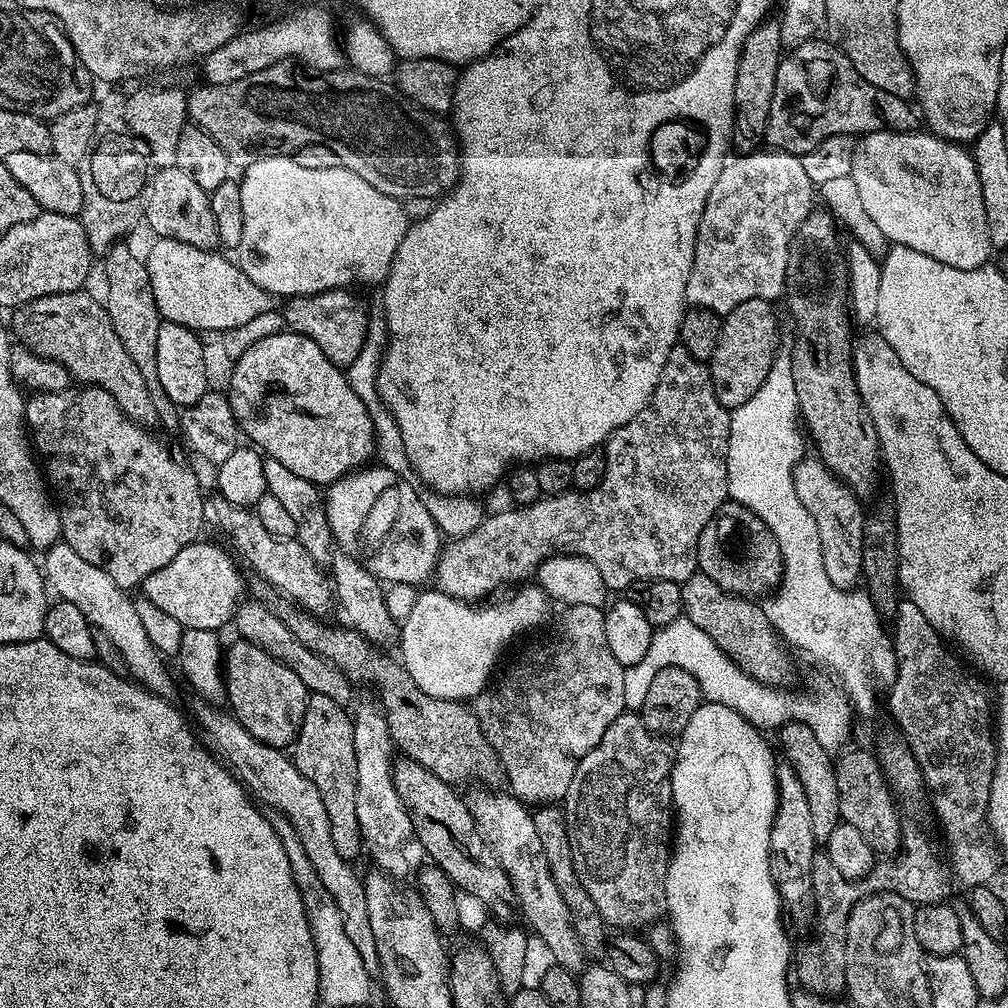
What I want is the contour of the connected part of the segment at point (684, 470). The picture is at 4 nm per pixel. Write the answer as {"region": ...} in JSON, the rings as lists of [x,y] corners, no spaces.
{"region":[[[683,346],[673,348],[672,353],[668,355],[666,366],[660,375],[658,386],[654,390],[652,399],[648,401],[647,406],[637,416],[630,418],[630,422],[626,422],[626,426],[614,430],[603,445],[602,451],[605,459],[604,477],[599,486],[591,488],[588,492],[569,490],[567,492],[560,492],[556,496],[541,495],[540,499],[536,500],[533,504],[509,506],[510,508],[506,509],[505,512],[496,512],[493,516],[492,513],[485,515],[480,525],[473,532],[465,536],[455,537],[451,542],[443,545],[441,554],[436,560],[436,570],[434,573],[435,587],[439,591],[453,596],[456,600],[480,602],[485,598],[491,597],[493,594],[499,593],[501,591],[499,588],[503,584],[516,586],[521,582],[527,581],[529,578],[535,577],[537,566],[547,556],[553,555],[553,553],[584,556],[590,562],[594,562],[594,566],[598,566],[598,574],[602,574],[602,582],[605,589],[612,591],[613,588],[616,594],[623,593],[634,582],[639,580],[673,580],[678,585],[683,584],[686,578],[690,578],[698,571],[696,547],[706,522],[710,522],[710,518],[714,518],[716,511],[729,499],[728,439],[730,438],[731,421],[732,417],[729,409],[721,406],[714,394],[712,373],[709,365],[703,360],[695,360]]]}

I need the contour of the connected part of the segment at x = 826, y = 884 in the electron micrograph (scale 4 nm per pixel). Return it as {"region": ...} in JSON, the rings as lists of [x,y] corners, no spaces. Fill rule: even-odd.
{"region":[[[817,851],[812,860],[812,903],[814,905],[814,921],[816,920],[816,933],[812,936],[812,941],[804,949],[797,951],[794,956],[794,976],[800,979],[799,987],[806,992],[816,992],[825,998],[835,997],[835,992],[840,993],[845,989],[844,979],[846,970],[844,969],[844,943],[846,942],[846,930],[848,929],[848,915],[853,904],[860,899],[861,889],[850,886],[846,878],[842,878],[842,873],[834,867],[834,862],[830,862],[827,852]]]}

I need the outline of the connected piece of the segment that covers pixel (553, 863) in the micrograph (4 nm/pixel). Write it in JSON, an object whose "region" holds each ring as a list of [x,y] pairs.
{"region":[[[556,804],[537,807],[532,812],[534,830],[542,841],[542,854],[546,854],[546,866],[550,866],[550,878],[554,878],[554,886],[558,886],[558,894],[562,894],[562,902],[566,902],[566,910],[570,912],[574,934],[580,939],[585,953],[592,954],[605,947],[604,931],[606,925],[602,914],[598,914],[598,906],[594,906],[590,894],[586,894],[586,886],[582,886],[578,878],[578,870],[574,870],[574,854],[570,850],[570,834],[566,830],[564,809]]]}

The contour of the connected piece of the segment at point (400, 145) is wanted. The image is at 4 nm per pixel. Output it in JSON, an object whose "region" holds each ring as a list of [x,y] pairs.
{"region":[[[287,59],[279,61],[274,65],[268,65],[266,70],[259,70],[259,72],[250,74],[241,80],[232,81],[228,85],[205,83],[201,87],[194,90],[191,89],[188,92],[188,119],[195,127],[202,129],[206,134],[210,134],[214,138],[214,142],[218,142],[218,146],[222,146],[222,150],[228,155],[229,165],[236,166],[236,164],[240,164],[239,166],[247,166],[257,159],[258,154],[267,152],[272,154],[291,154],[307,144],[321,144],[322,146],[330,146],[330,150],[334,150],[334,154],[338,154],[341,165],[348,168],[354,174],[358,174],[358,178],[363,178],[364,181],[370,182],[370,186],[374,186],[374,190],[382,190],[382,194],[390,194],[397,198],[417,196],[418,198],[435,201],[437,198],[451,192],[460,178],[462,157],[453,125],[443,115],[428,112],[422,106],[407,100],[398,91],[395,83],[389,82],[387,79],[378,76],[367,76],[361,72],[353,72],[351,70],[313,71],[299,62]]]}

